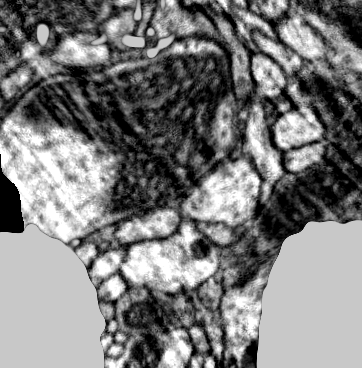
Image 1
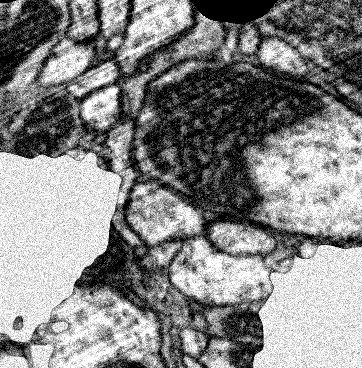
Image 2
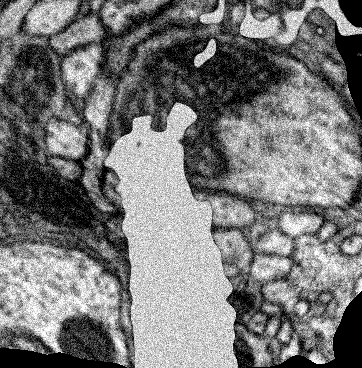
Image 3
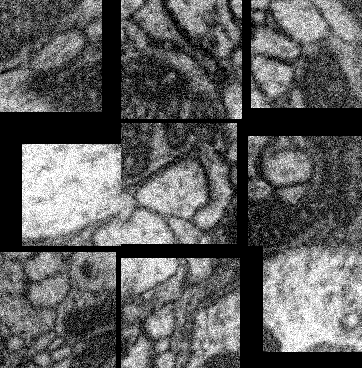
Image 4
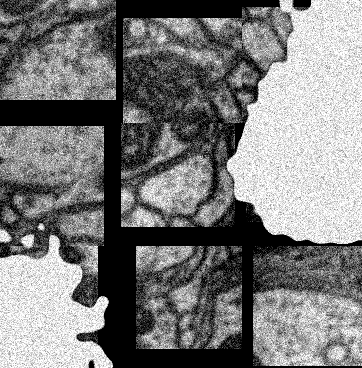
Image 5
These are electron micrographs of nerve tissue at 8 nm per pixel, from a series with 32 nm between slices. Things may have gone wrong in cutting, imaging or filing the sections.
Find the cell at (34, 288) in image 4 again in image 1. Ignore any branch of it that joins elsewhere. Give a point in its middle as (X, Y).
(112, 289)

